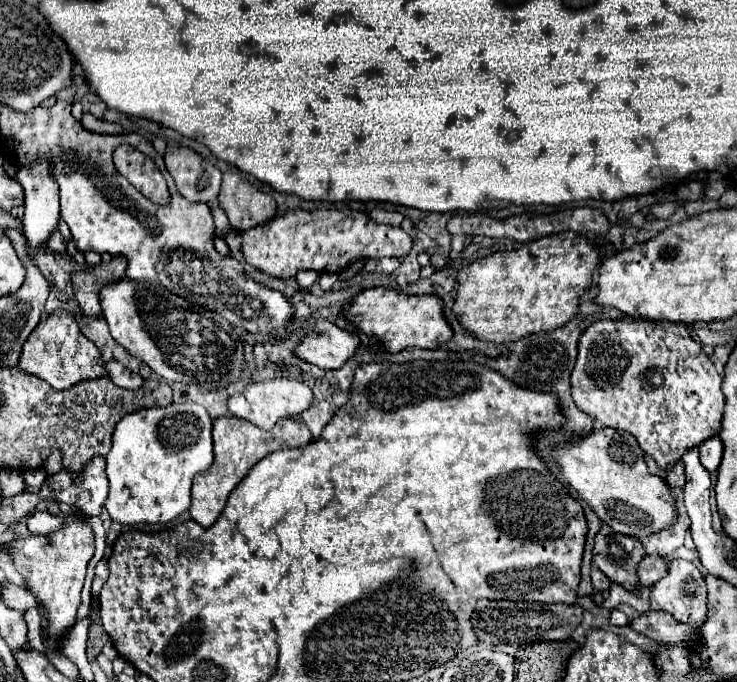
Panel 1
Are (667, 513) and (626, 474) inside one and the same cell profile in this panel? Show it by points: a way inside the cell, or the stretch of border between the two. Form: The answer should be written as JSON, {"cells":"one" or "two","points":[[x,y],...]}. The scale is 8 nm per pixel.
{"cells":"one","points":[[647,494]]}

